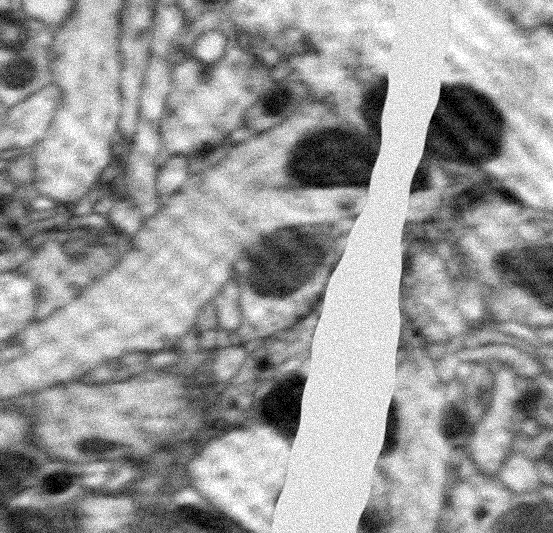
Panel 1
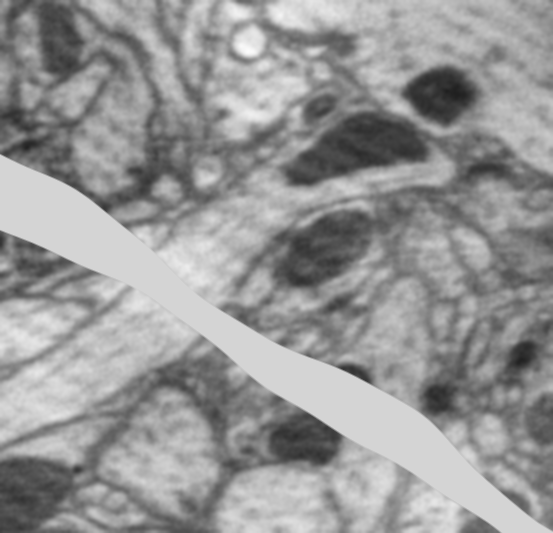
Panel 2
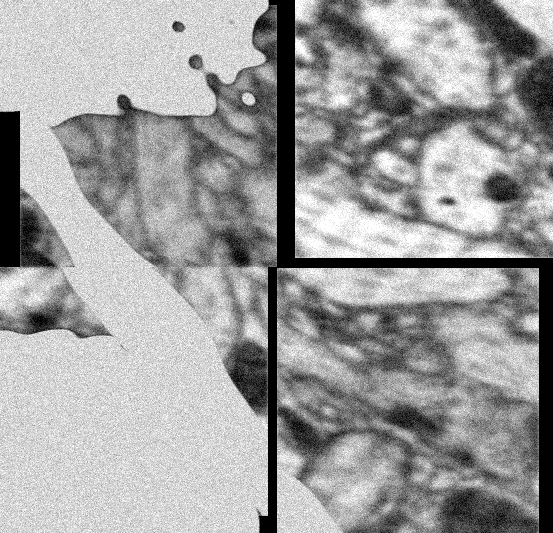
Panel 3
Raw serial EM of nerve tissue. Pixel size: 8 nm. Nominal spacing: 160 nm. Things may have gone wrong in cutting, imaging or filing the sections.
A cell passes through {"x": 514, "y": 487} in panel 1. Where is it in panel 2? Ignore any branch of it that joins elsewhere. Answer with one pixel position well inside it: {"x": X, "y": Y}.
{"x": 487, "y": 432}

